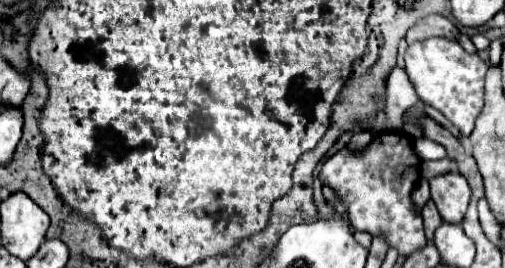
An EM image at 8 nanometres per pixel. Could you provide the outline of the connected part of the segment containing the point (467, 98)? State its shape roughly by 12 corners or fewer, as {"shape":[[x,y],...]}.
{"shape":[[459,42],[407,48],[423,104],[461,136],[483,108],[487,64]]}

